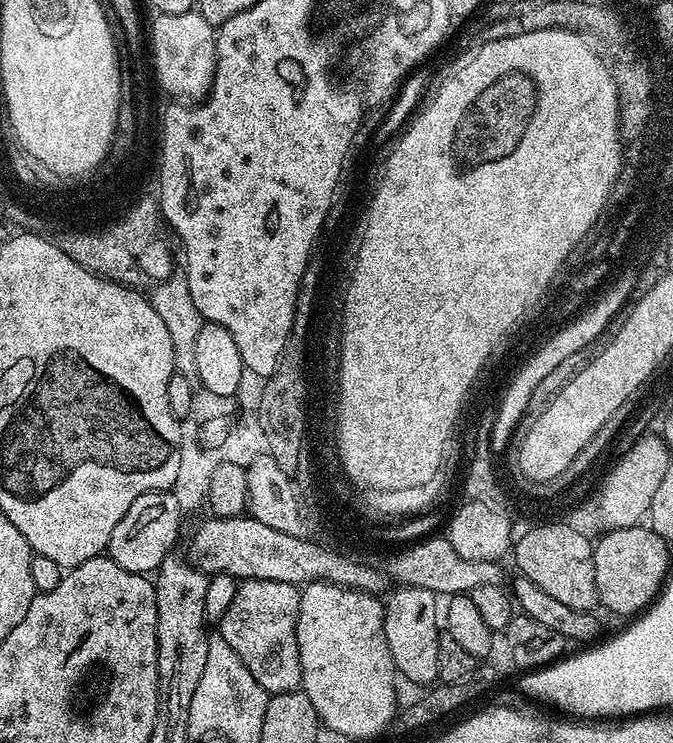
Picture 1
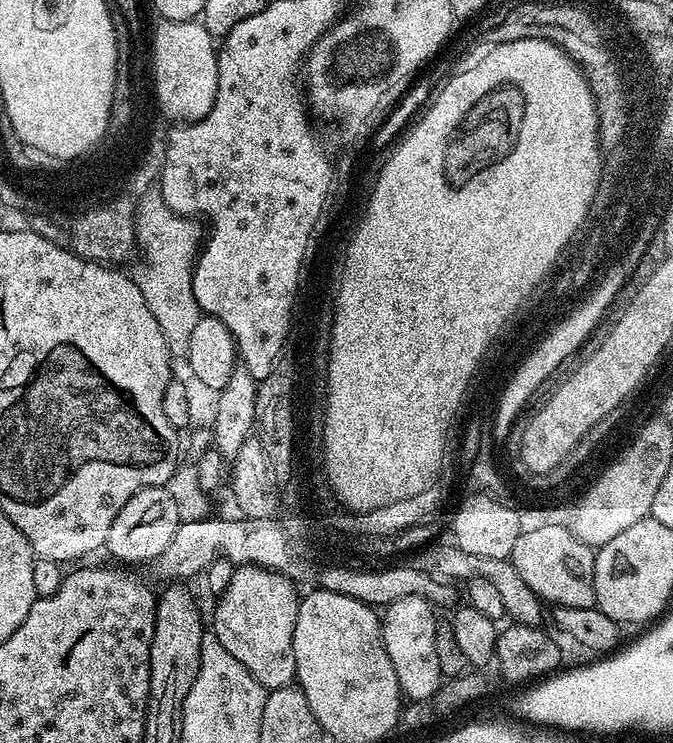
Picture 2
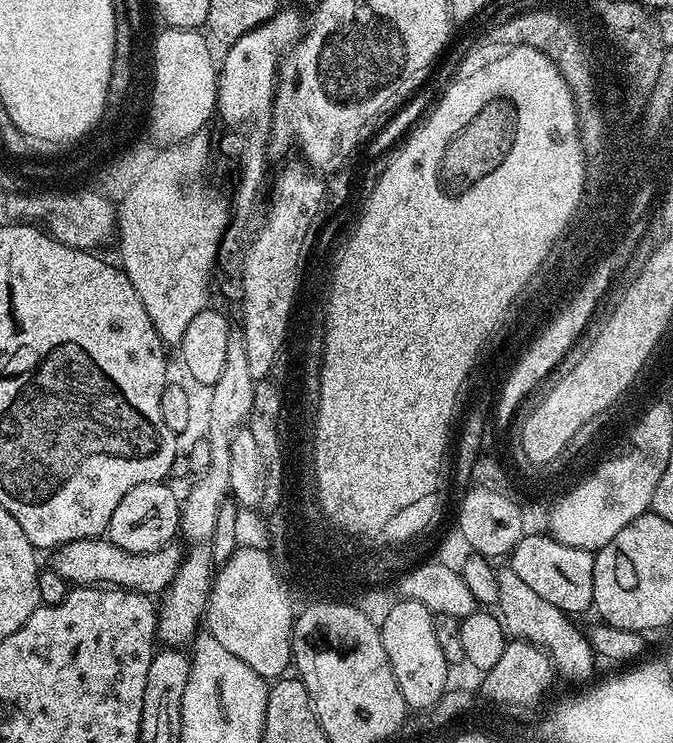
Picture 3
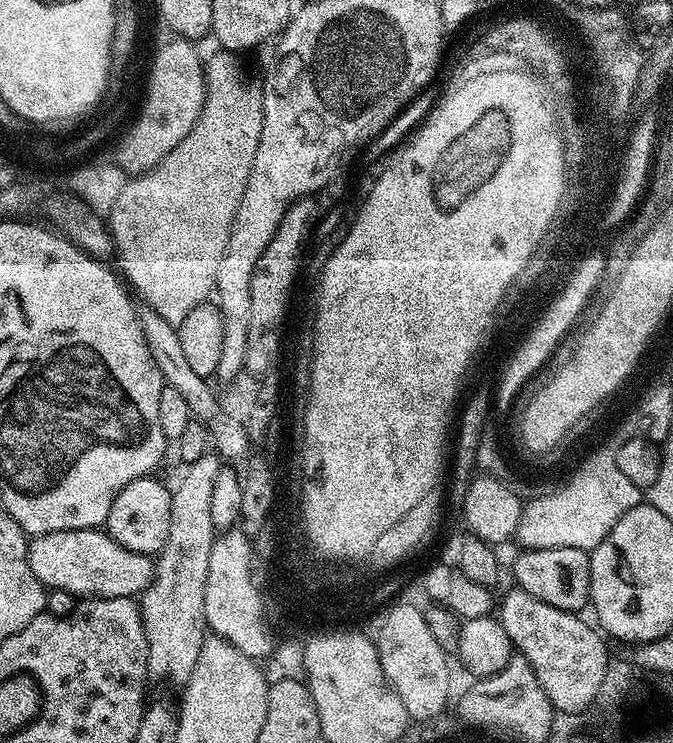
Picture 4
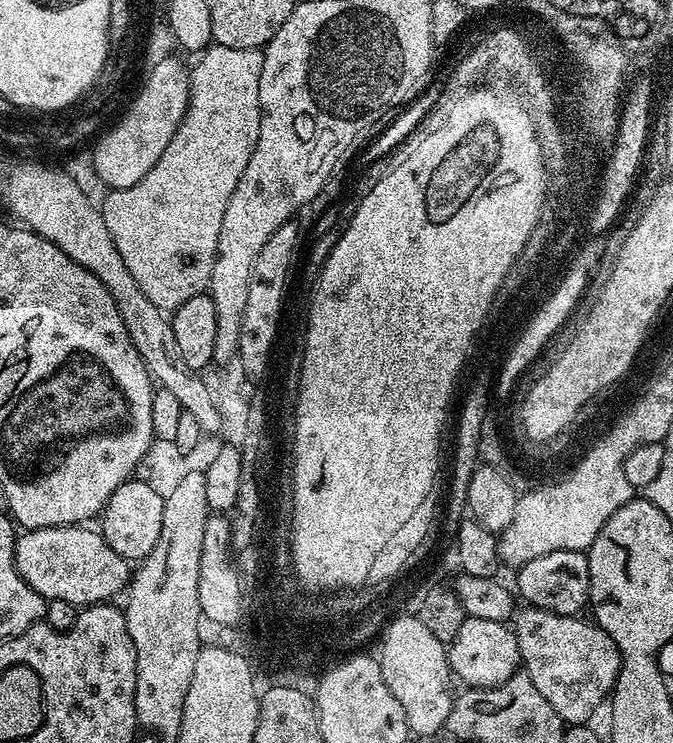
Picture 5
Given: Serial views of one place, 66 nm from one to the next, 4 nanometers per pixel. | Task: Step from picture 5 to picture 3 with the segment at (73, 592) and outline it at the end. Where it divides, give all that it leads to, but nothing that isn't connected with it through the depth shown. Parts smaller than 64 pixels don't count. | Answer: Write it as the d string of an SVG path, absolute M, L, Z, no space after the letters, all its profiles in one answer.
M107 538L79 540L64 544L51 553L51 571L57 572L72 586L111 586L140 592L143 596L159 597L172 584L180 568L182 551L173 542L153 552L131 552Z

